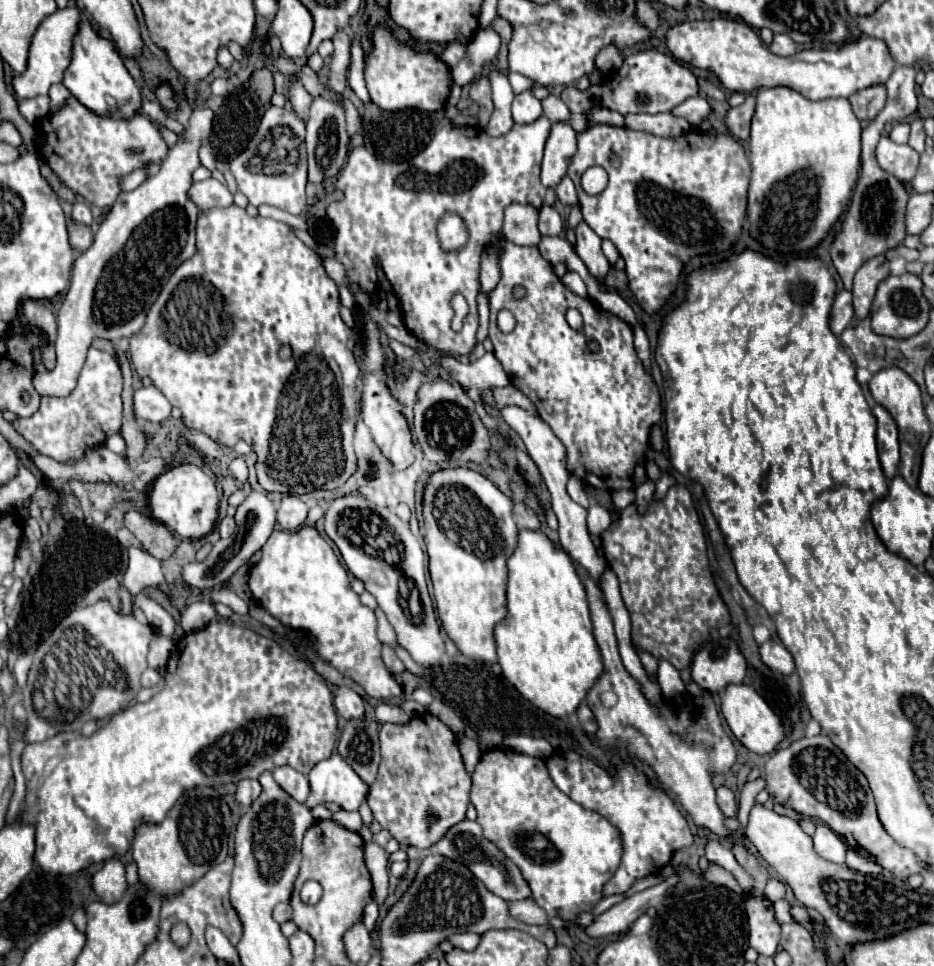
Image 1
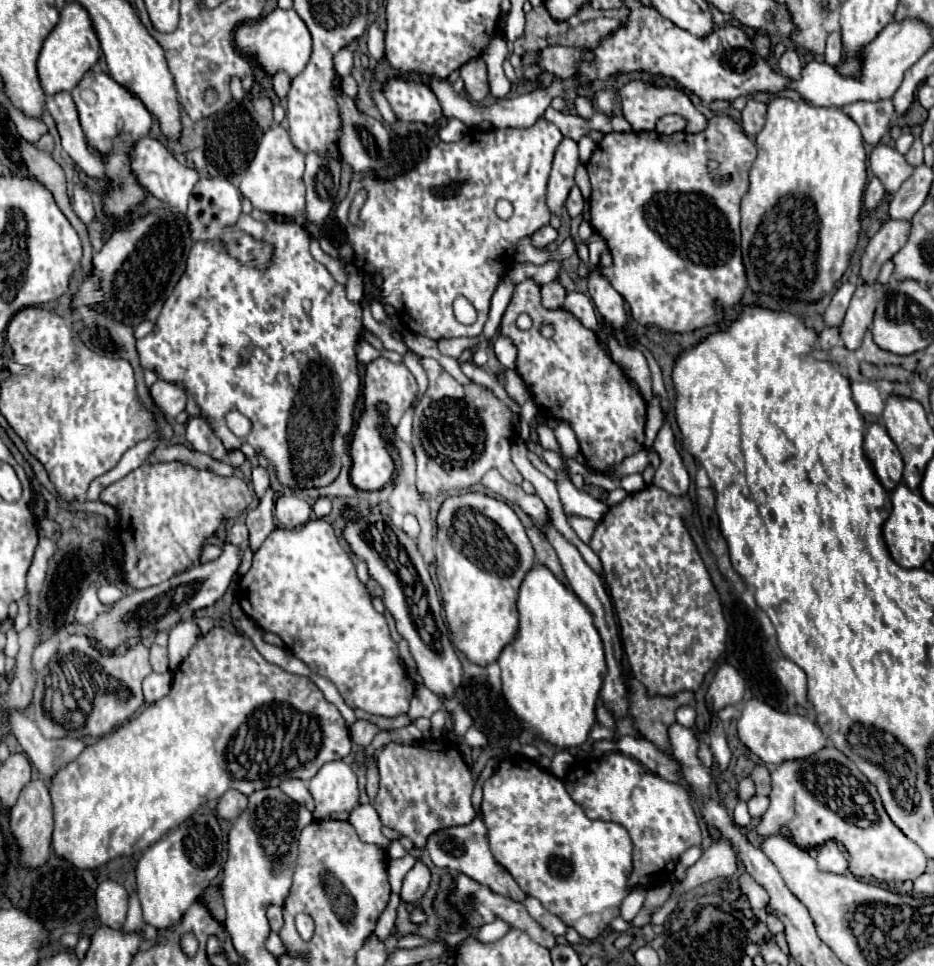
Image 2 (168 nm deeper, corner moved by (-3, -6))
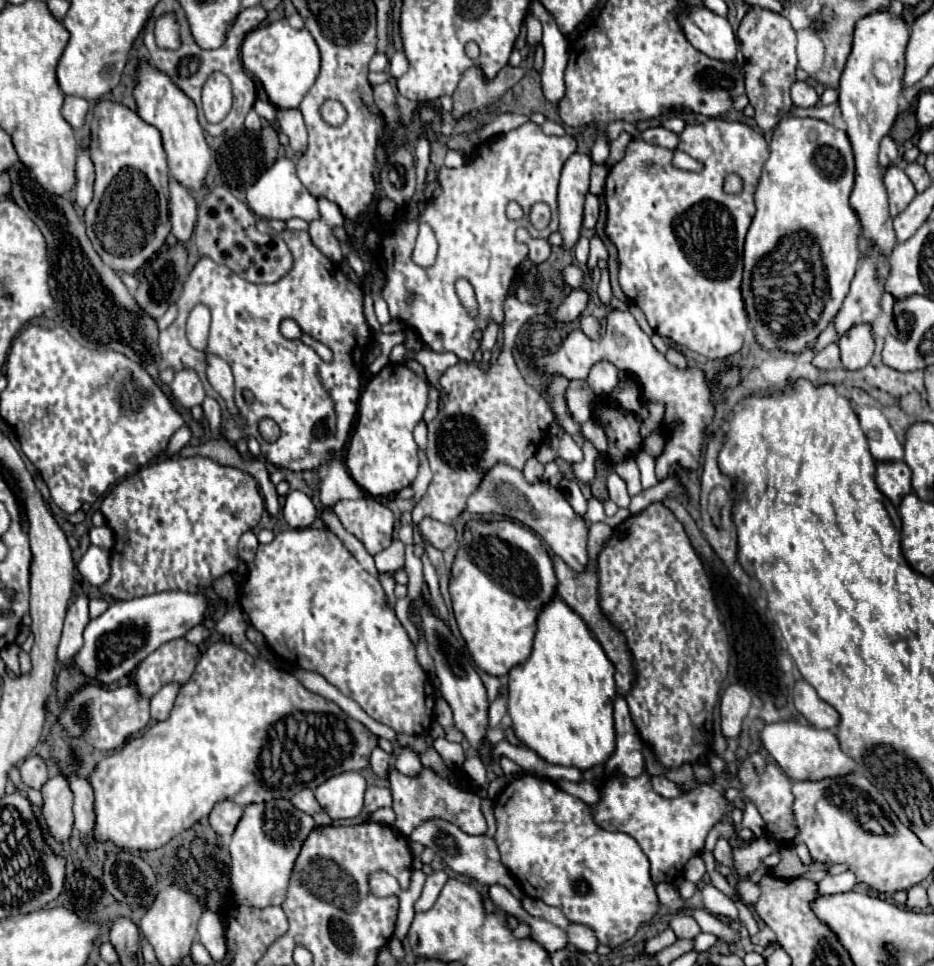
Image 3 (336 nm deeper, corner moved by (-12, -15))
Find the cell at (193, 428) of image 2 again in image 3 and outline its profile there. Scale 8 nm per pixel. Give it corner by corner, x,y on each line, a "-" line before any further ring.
207,397
203,401
203,409
205,409
205,419
209,423
211,435
219,437
219,431
221,431
221,407
219,407
219,403
213,397

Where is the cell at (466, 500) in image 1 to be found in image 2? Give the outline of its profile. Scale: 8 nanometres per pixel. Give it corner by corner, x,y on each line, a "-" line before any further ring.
464,492
446,498
438,510
436,524
436,578
440,584
446,620
452,632
452,644
470,662
478,666
488,666
498,660
502,648
516,636
518,588
524,574
536,564
532,544
516,512
506,502
486,496
484,492

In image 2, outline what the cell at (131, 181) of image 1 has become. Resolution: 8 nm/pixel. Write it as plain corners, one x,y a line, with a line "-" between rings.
58,92
46,100
46,110
52,114
62,138
62,148
66,154
92,178
108,180
106,168
100,158
92,156
86,148
86,136
78,122
78,112
72,102
70,92

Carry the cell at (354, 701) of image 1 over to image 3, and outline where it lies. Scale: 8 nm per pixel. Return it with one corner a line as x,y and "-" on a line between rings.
377,747
377,749
371,753
371,769
375,771
375,775
381,777
381,779
387,779
387,775
389,775
389,765
391,765
391,757
389,757
383,749

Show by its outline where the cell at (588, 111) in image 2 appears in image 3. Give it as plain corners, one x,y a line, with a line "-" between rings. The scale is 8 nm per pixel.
601,135
599,139
597,139
597,143
595,143
595,147
591,149
591,161
593,163
597,163
597,165
603,165
605,161
607,161
607,155
609,155
609,143
607,143
607,139

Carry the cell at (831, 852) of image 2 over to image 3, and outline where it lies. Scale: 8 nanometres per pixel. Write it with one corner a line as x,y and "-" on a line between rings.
851,871
839,873
839,875
825,875
819,881
819,895
837,895
847,893
855,887
855,875

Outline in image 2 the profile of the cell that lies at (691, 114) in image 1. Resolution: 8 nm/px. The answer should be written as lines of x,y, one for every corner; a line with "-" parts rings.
668,114
668,116
662,116
656,124
656,132
660,134
674,134
674,132
682,132
686,128
686,118
678,116
678,114

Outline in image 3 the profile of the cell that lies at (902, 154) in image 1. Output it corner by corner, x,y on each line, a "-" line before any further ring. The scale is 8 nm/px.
889,167
883,175
883,183
889,193
889,207
891,207
891,217
897,217
917,195
913,183
905,175
903,169
899,167

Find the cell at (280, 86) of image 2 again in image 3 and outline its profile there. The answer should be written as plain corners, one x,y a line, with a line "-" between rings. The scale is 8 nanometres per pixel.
279,109
277,119
279,119
281,131
289,137
291,151
295,155
301,155
307,149
307,129
299,109

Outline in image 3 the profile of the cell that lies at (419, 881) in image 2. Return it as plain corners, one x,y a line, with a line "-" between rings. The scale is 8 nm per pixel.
437,871
437,873
433,873
433,875
427,875
427,883
425,883
425,887
423,887
423,893
421,893
421,897
417,899
417,903
415,903
415,911
417,911
417,913
419,913
419,911
427,911
427,909
433,907
433,903
437,901
437,897
439,897
443,885
447,883
447,879
449,879
449,877
447,877
445,871

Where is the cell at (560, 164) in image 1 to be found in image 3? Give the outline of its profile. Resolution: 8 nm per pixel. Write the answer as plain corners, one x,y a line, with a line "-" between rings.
573,153
563,165
559,183
559,233
563,237
563,249
573,249
581,235
589,171
591,157
585,153

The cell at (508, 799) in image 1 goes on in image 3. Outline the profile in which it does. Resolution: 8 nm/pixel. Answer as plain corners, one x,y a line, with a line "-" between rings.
529,773
521,775
497,797
495,819
495,843
501,853
501,863
519,879
525,895
559,907
571,923
589,925
597,933
599,943
619,947
635,935
641,923
651,921
659,911
659,899
649,875
649,859
637,841
627,833
613,833
595,825
589,805
565,793
555,783
537,779

